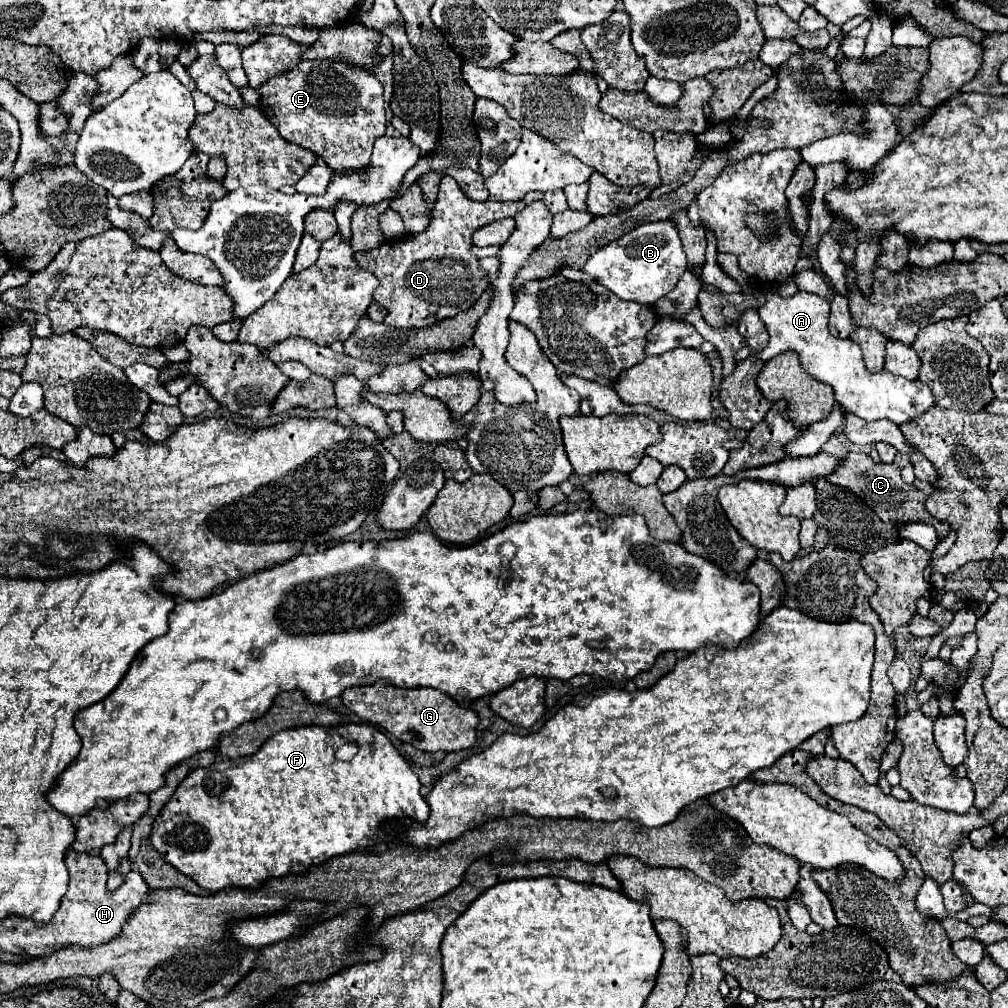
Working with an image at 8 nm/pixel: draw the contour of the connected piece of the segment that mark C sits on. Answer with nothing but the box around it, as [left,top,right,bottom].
[828,453,950,539]

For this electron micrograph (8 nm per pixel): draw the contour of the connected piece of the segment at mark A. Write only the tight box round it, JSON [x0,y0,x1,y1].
[758,291,934,423]

